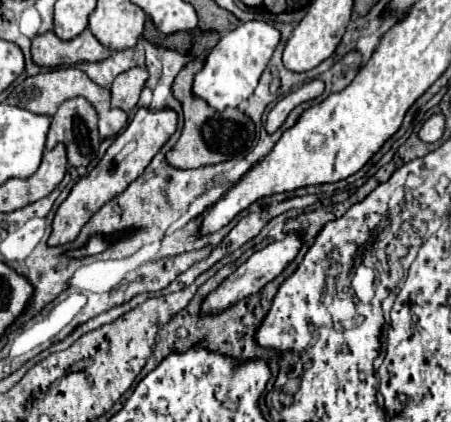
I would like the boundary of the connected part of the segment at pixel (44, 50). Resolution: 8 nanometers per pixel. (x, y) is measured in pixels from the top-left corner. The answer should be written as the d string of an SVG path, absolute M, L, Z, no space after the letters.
M88 29L70 41L58 39L52 31L32 39L32 59L40 67L60 67L84 61L96 63L104 61L108 55L110 49L106 49Z

